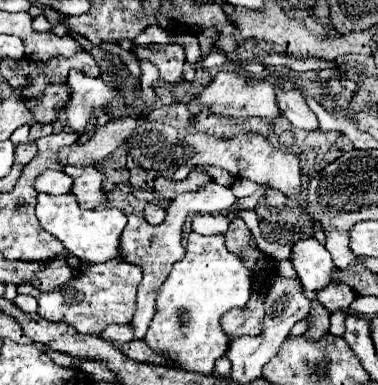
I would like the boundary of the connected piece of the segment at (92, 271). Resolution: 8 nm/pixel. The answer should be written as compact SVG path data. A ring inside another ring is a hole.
M111 260L103 264L81 262L81 268L75 272L73 280L67 282L67 288L53 292L41 292L29 284L17 286L17 294L29 294L37 298L41 318L51 322L65 322L81 334L99 336L99 332L109 324L129 324L135 312L135 294L141 282L141 268L131 266L121 260Z

